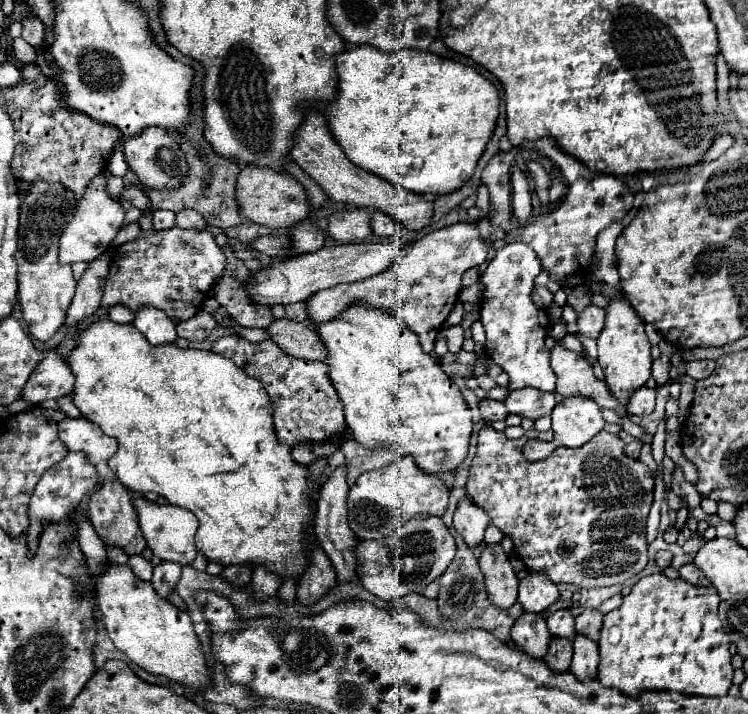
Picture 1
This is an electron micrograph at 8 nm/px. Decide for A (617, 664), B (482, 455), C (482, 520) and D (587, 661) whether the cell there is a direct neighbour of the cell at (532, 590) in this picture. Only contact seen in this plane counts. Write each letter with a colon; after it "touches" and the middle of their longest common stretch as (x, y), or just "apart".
A: apart
B: touches (545, 573)
C: apart
D: apart

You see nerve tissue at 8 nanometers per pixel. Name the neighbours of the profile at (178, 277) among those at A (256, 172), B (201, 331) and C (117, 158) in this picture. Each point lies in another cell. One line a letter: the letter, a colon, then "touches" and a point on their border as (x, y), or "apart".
A: apart
B: touches (189, 318)
C: apart

